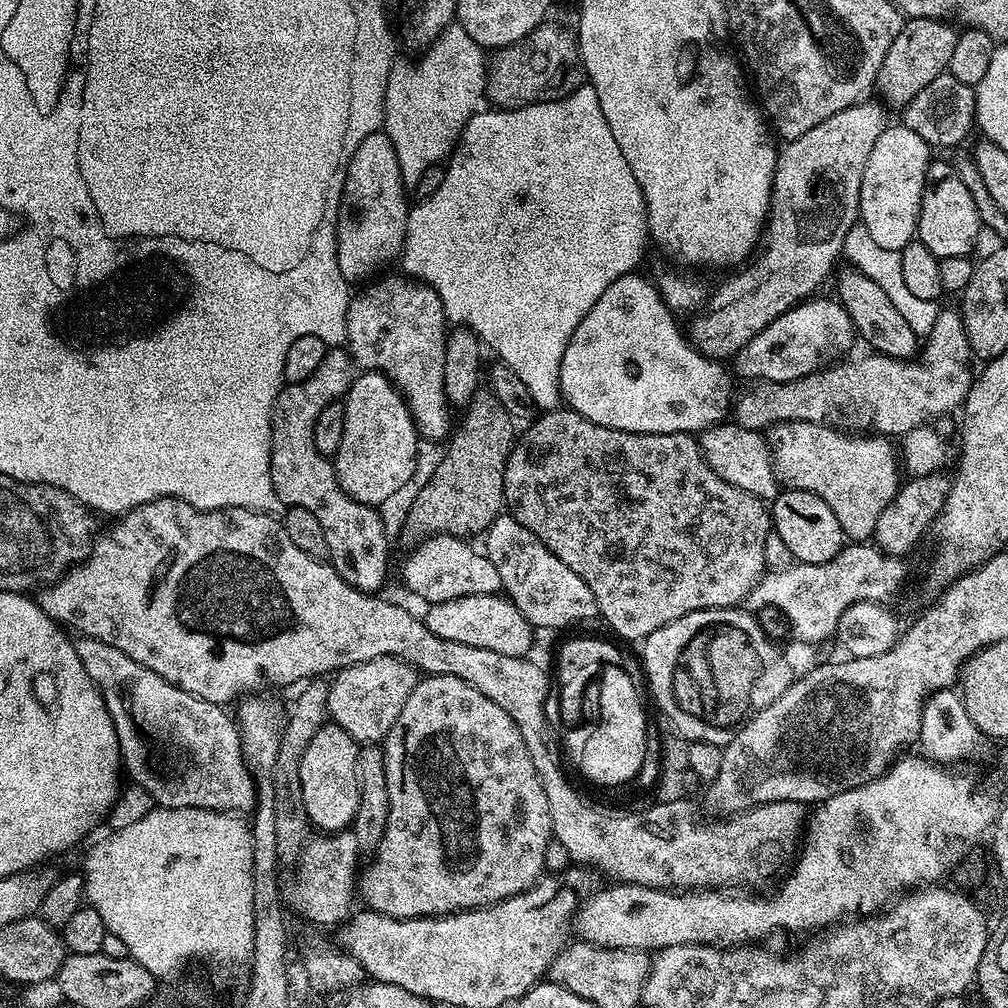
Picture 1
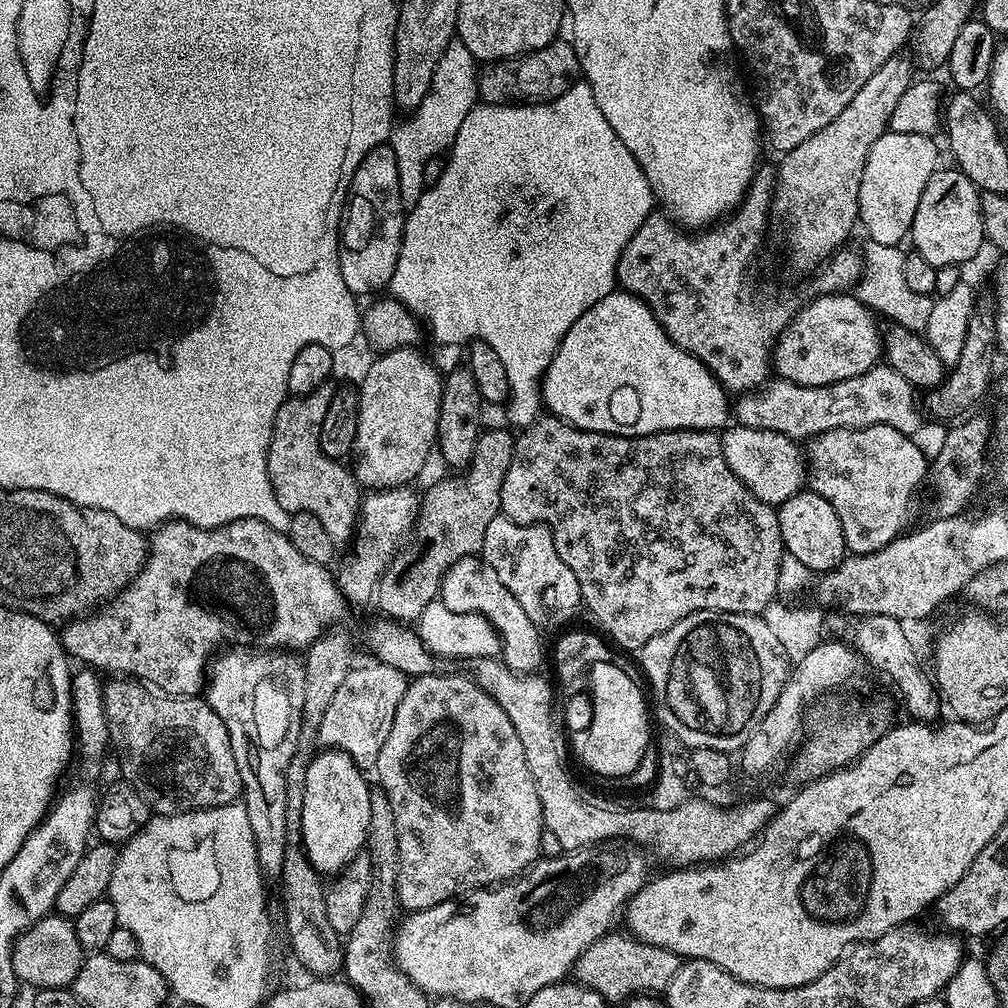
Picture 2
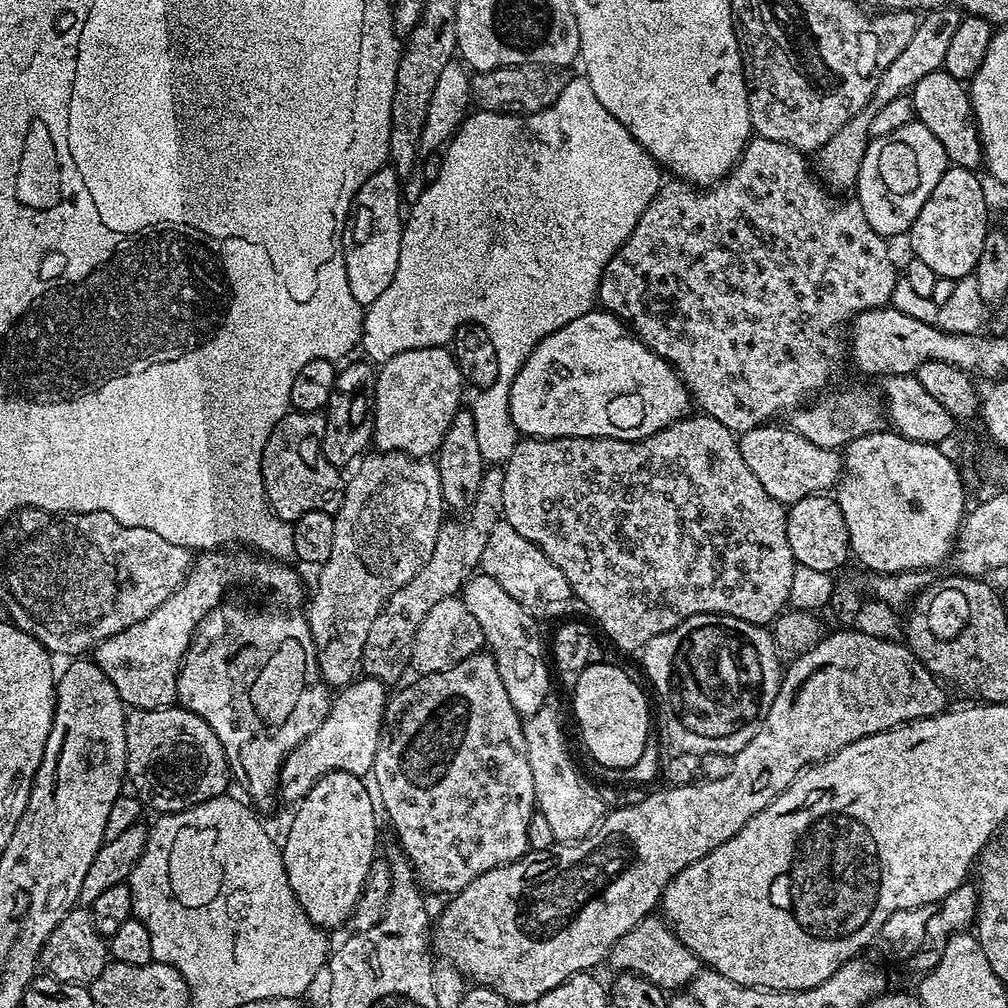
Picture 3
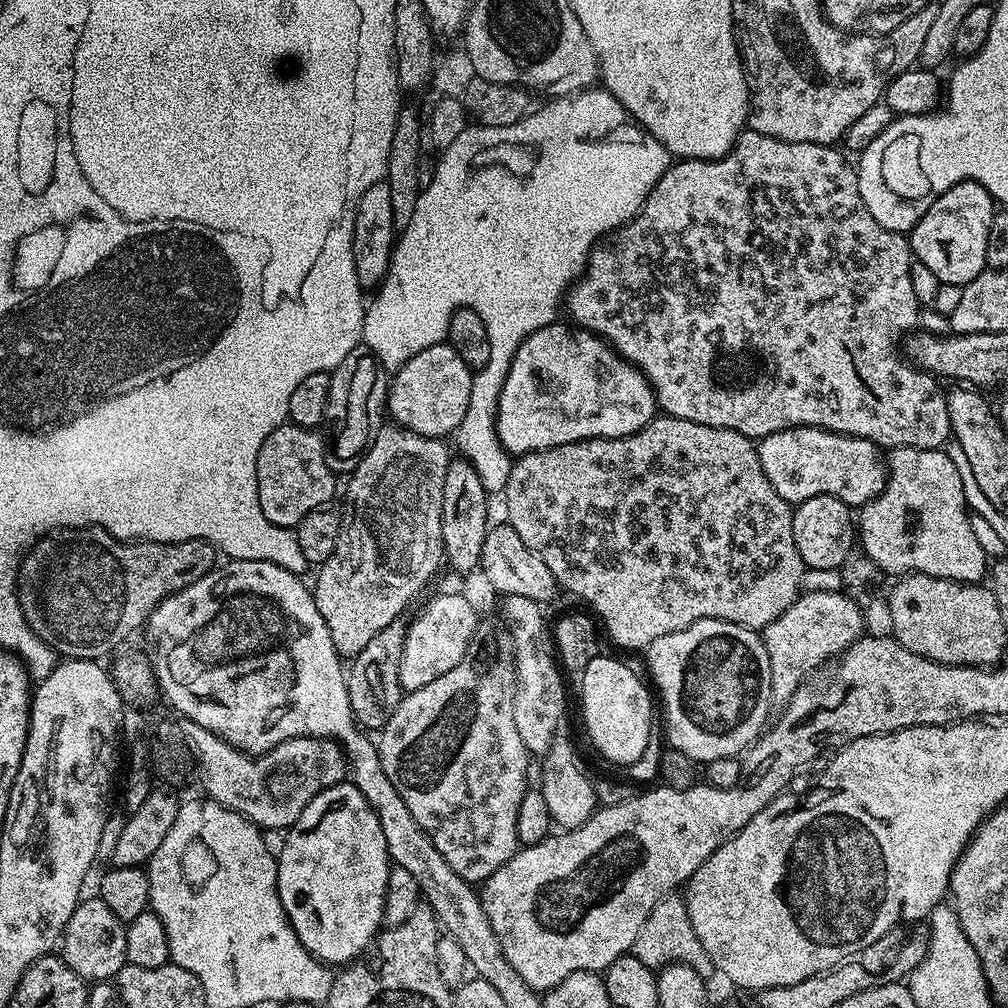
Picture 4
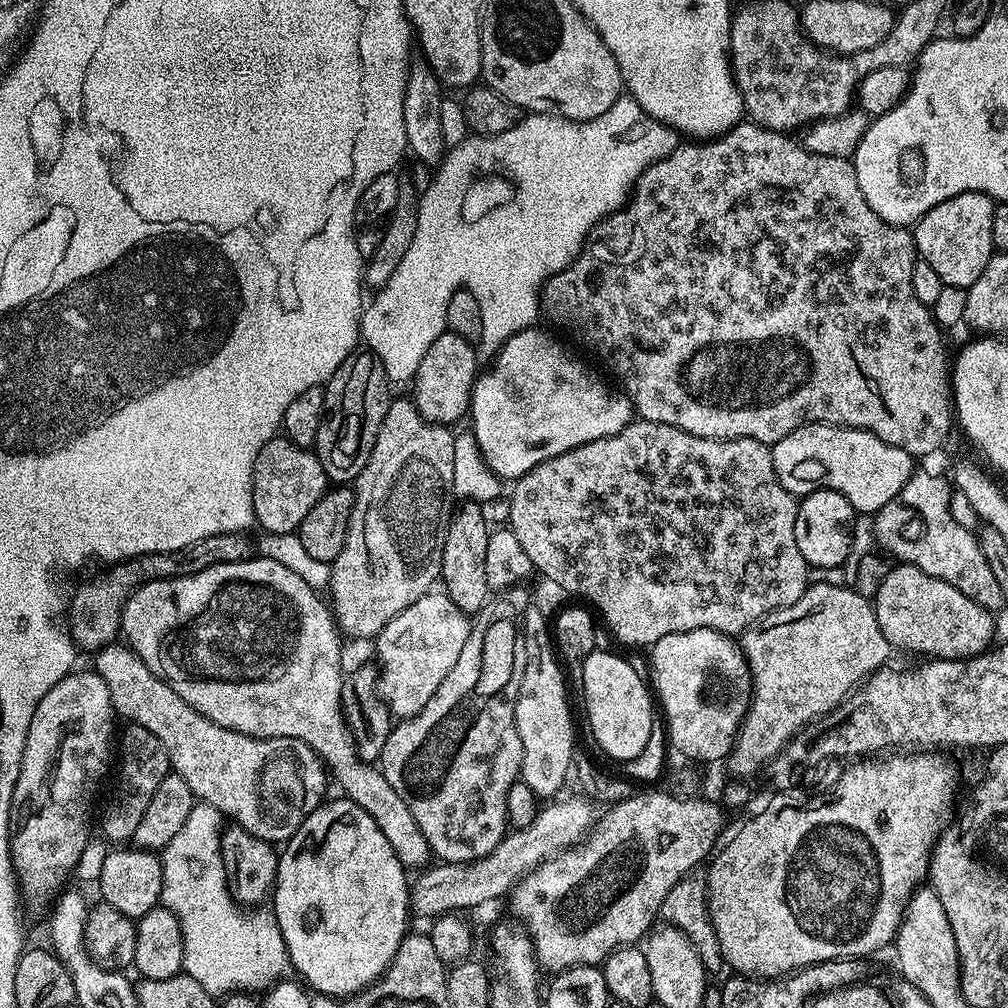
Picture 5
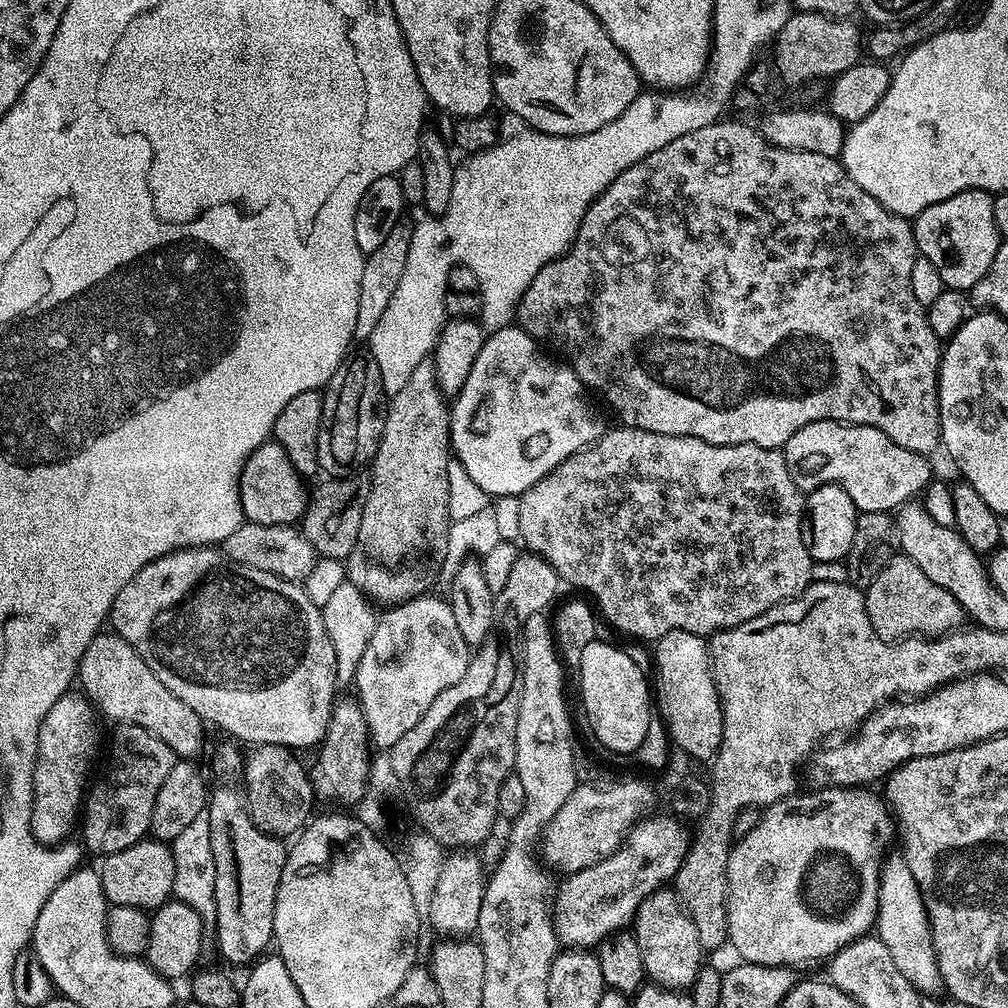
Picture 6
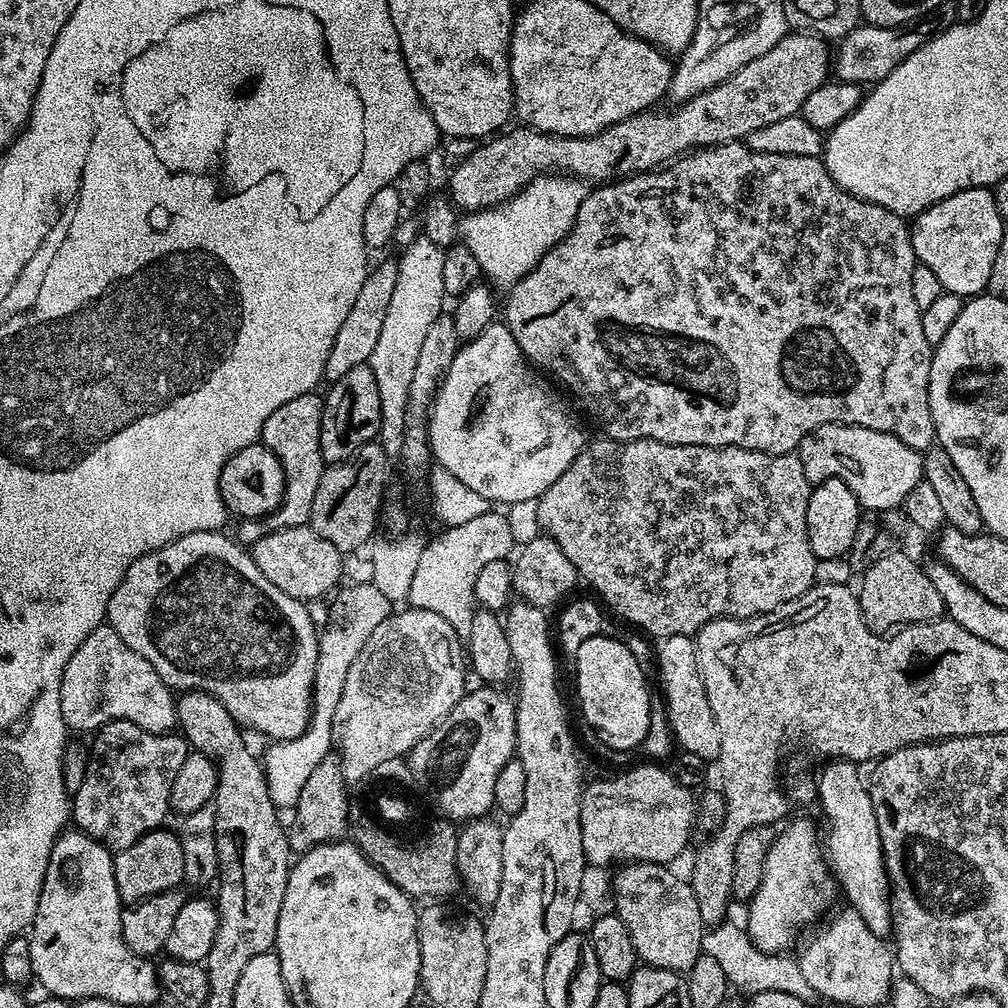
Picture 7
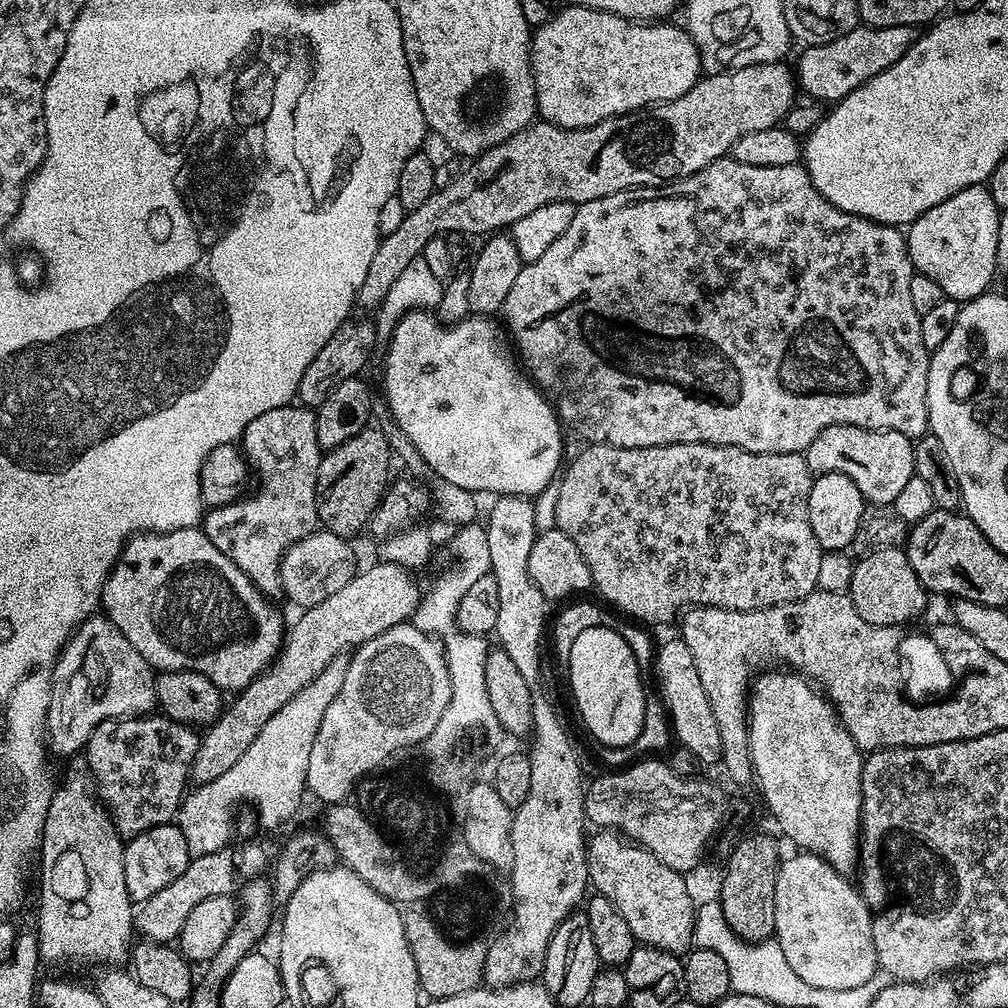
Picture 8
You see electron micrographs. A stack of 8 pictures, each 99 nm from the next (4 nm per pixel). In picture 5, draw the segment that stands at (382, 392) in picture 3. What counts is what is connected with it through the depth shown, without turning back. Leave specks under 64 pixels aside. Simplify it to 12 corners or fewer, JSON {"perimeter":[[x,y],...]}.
{"perimeter":[[444,330],[423,349],[411,399],[431,424],[465,419],[473,341]]}

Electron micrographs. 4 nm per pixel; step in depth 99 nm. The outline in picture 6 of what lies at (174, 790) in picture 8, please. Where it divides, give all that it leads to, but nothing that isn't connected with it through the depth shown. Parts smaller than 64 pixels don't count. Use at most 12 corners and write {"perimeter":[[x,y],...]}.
{"perimeter":[[142,726],[115,728],[78,824],[96,858],[149,835],[178,759]]}

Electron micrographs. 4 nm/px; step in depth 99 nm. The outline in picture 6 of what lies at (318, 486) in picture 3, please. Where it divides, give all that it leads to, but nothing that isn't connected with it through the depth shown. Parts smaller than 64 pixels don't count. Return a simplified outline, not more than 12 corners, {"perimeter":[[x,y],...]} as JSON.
{"perimeter":[[258,446],[240,475],[249,524],[295,525],[309,489],[286,450]]}

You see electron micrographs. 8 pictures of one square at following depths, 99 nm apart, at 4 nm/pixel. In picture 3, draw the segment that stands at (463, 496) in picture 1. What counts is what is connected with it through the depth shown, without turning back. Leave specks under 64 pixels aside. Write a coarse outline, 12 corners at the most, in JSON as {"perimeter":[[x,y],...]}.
{"perimeter":[[500,466],[465,520],[441,523],[430,562],[374,618],[362,668],[391,682],[418,626],[480,568],[501,523]]}

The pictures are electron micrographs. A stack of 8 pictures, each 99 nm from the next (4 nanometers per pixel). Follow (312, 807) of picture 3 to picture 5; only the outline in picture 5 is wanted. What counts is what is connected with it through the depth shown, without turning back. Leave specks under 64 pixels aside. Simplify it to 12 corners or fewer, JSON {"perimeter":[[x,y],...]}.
{"perimeter":[[321,802],[270,908],[313,993],[351,998],[409,931],[378,822]]}

